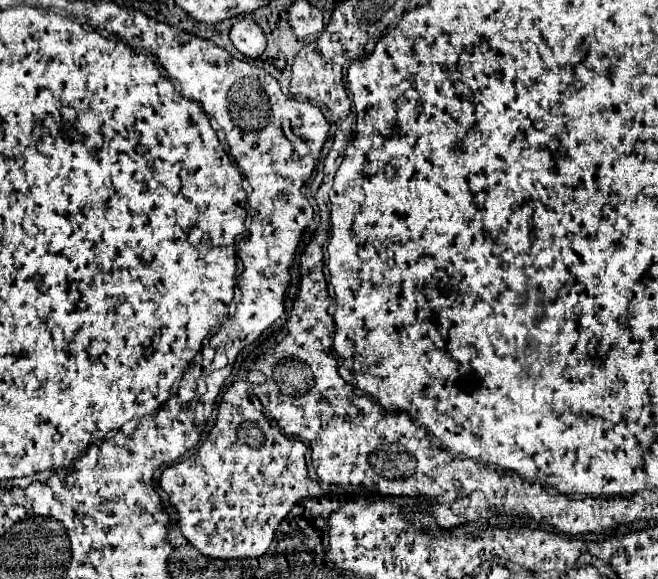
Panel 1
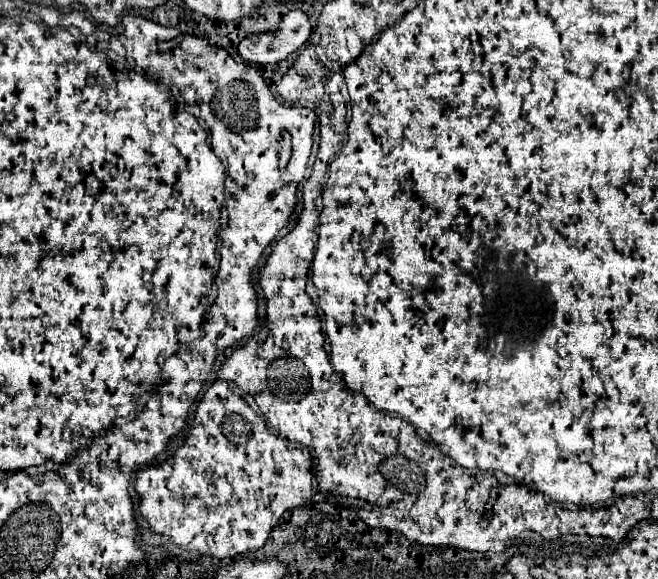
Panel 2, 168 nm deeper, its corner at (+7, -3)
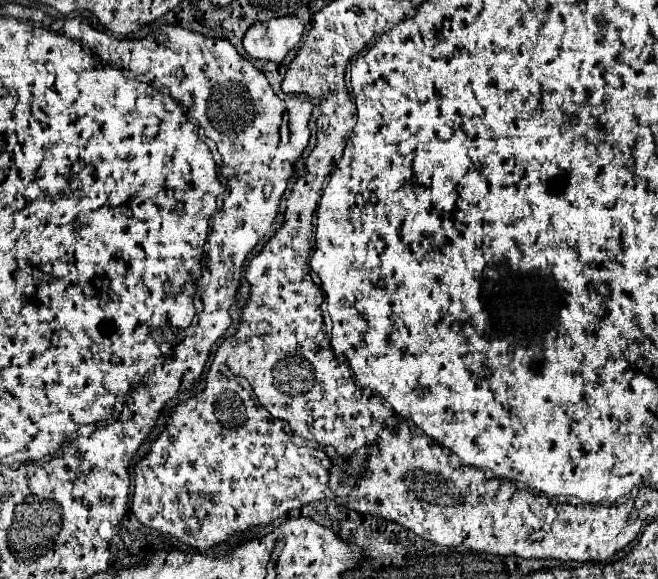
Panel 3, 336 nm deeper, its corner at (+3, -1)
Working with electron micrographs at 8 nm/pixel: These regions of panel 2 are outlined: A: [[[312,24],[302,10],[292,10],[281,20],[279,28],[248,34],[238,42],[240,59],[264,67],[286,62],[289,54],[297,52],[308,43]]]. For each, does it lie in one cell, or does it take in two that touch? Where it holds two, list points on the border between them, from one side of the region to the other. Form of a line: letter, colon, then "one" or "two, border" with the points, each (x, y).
A: one

